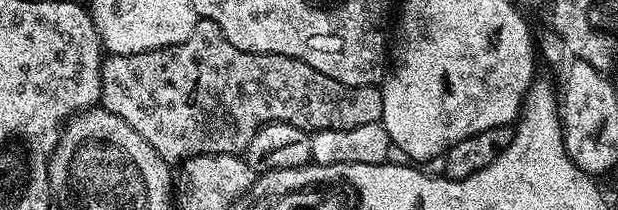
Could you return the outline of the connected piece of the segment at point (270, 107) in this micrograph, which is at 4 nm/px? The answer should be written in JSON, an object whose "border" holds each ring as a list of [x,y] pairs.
{"border":[[[199,18],[196,29],[192,29],[192,37],[188,37],[188,41],[175,47],[132,53],[131,55],[107,54],[102,61],[102,98],[100,103],[108,113],[116,113],[116,117],[128,121],[128,125],[132,125],[132,129],[136,129],[136,133],[140,133],[140,137],[144,137],[144,141],[148,141],[148,145],[152,145],[152,149],[156,149],[156,153],[160,153],[160,157],[171,165],[197,155],[242,155],[252,141],[252,137],[265,123],[287,123],[300,128],[301,131],[313,133],[320,130],[356,129],[360,125],[379,122],[382,118],[382,92],[377,86],[349,87],[332,77],[324,77],[324,73],[312,69],[312,65],[299,59],[283,55],[257,55],[256,53],[248,53],[244,49],[236,49],[236,45],[232,45],[232,41],[228,41],[228,37],[224,37],[224,33],[220,33],[220,29],[215,23],[203,18]]]}

